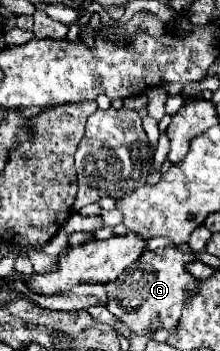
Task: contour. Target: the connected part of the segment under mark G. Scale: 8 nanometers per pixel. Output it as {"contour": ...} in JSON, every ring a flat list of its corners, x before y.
{"contour":[[190,245,180,247,162,247,156,251,144,251,118,281,110,281,106,291,110,293,108,311,126,323,136,335,144,335,152,329,172,329,186,301,192,301,198,295,200,279,188,273,188,265,194,261]]}

